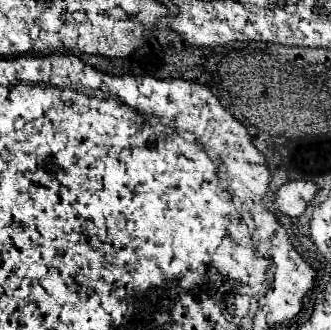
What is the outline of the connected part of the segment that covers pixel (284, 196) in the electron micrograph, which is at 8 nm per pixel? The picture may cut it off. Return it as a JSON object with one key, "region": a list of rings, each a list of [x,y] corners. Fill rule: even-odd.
{"region":[[[295,181],[295,183],[285,183],[285,187],[277,189],[275,193],[275,205],[281,213],[289,217],[297,217],[305,211],[307,203],[315,195],[315,185],[309,181]]]}

